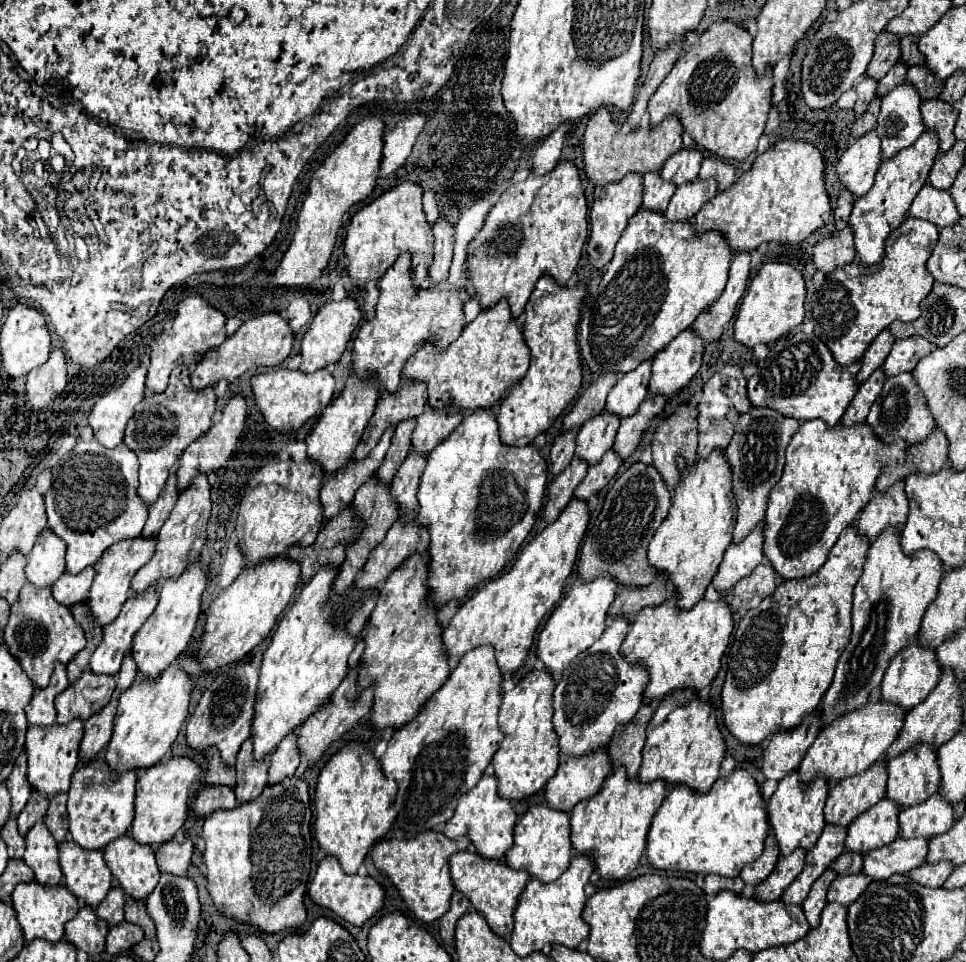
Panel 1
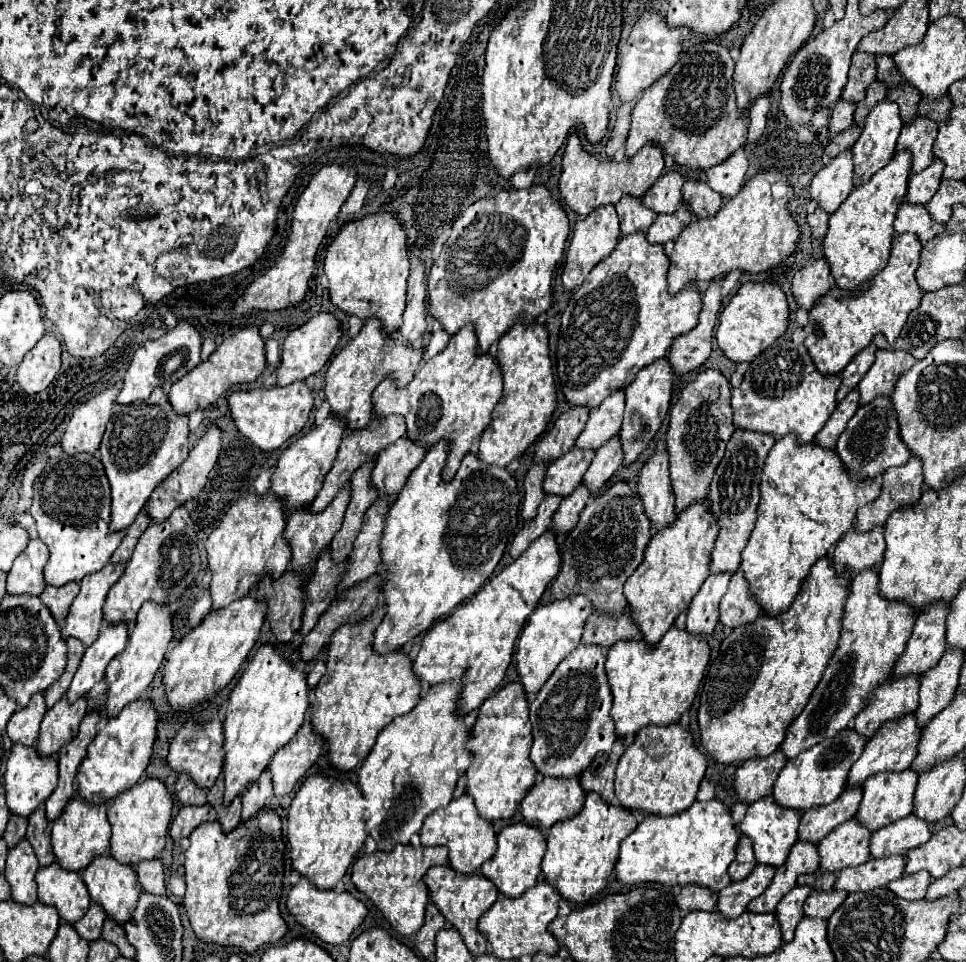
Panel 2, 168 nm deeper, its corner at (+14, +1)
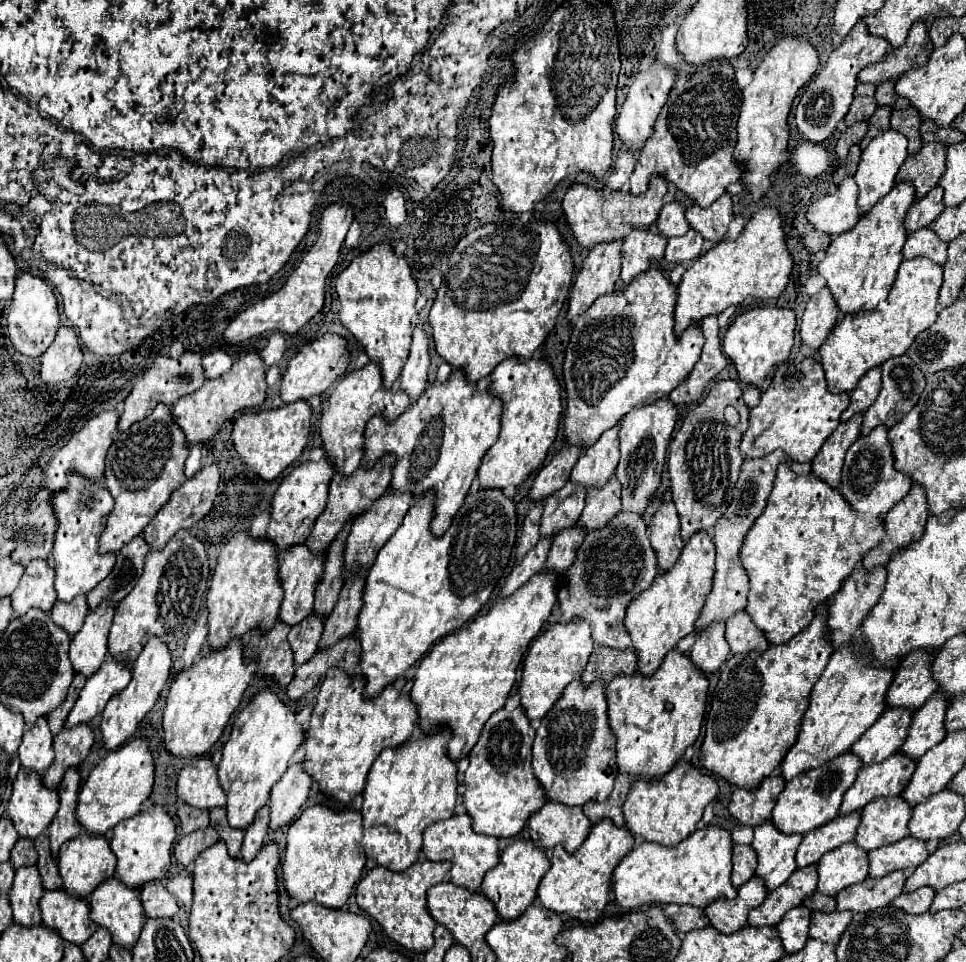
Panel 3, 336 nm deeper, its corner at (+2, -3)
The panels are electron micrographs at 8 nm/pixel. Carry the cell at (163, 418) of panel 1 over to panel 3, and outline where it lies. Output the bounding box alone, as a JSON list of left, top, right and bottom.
[98,405,188,553]

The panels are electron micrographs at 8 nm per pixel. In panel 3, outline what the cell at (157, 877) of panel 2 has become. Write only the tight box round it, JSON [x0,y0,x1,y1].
[140,881,178,917]

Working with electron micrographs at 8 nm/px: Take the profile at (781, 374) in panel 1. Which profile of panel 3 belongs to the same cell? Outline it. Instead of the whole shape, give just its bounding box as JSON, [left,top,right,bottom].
[740,359,850,463]

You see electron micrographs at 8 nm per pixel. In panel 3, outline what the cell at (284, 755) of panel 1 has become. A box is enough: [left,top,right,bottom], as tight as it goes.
[242,807,268,861]

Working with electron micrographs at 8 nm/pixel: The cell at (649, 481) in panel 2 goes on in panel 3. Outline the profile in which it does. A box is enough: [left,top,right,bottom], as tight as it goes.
[650,503,684,571]

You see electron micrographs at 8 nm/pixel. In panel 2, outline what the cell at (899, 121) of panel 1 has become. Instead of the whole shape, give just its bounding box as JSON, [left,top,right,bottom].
[852,99,904,183]

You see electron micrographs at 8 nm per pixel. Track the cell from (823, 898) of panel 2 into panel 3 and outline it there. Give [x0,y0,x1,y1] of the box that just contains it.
[810,911,850,945]

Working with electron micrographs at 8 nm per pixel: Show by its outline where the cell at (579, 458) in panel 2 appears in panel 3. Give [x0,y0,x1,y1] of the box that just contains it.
[540,481,586,537]

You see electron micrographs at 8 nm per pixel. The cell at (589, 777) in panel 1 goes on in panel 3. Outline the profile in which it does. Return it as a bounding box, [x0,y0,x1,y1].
[528,801,590,853]

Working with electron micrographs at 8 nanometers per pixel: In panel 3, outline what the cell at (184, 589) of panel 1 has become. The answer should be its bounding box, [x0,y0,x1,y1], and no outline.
[100,637,172,751]

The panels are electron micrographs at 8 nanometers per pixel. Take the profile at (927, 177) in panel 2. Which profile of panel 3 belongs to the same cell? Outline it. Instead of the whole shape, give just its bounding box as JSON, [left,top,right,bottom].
[906,187,944,233]

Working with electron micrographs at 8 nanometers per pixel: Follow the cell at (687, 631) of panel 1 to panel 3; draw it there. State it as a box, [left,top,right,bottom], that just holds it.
[606,651,708,779]

